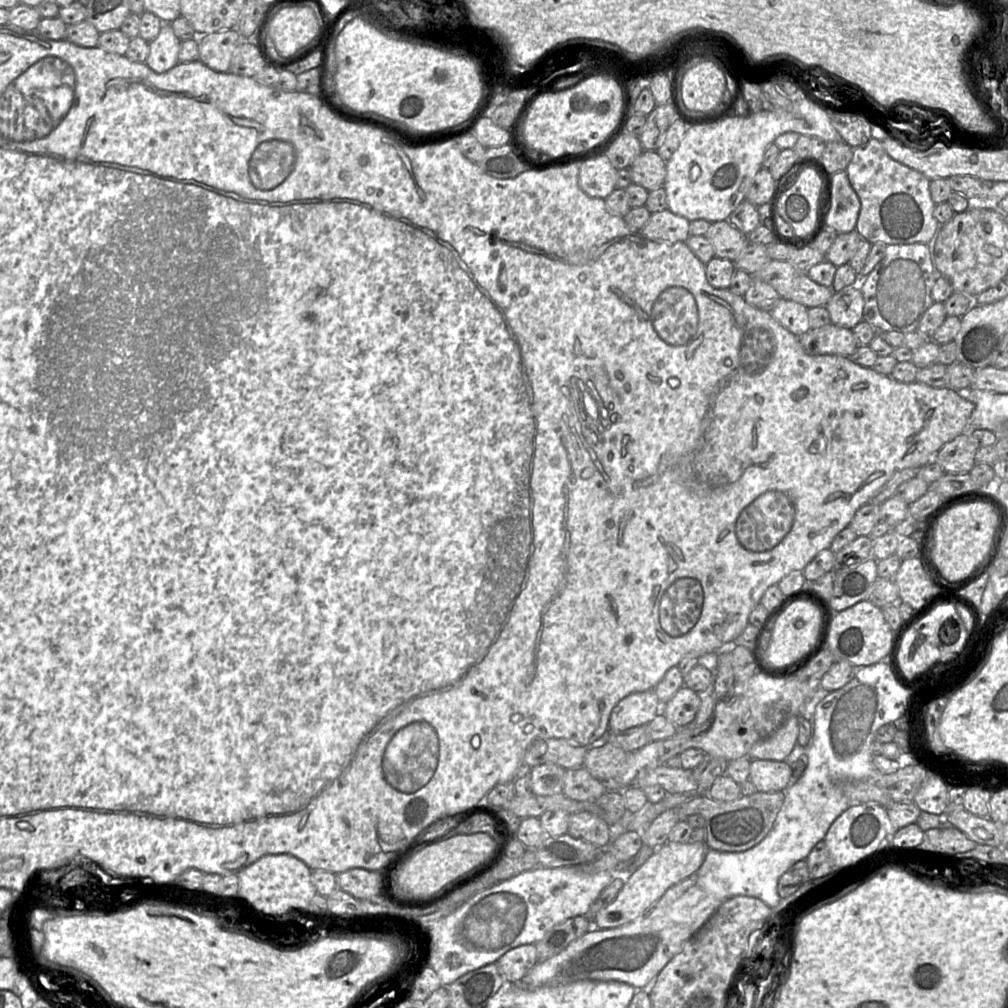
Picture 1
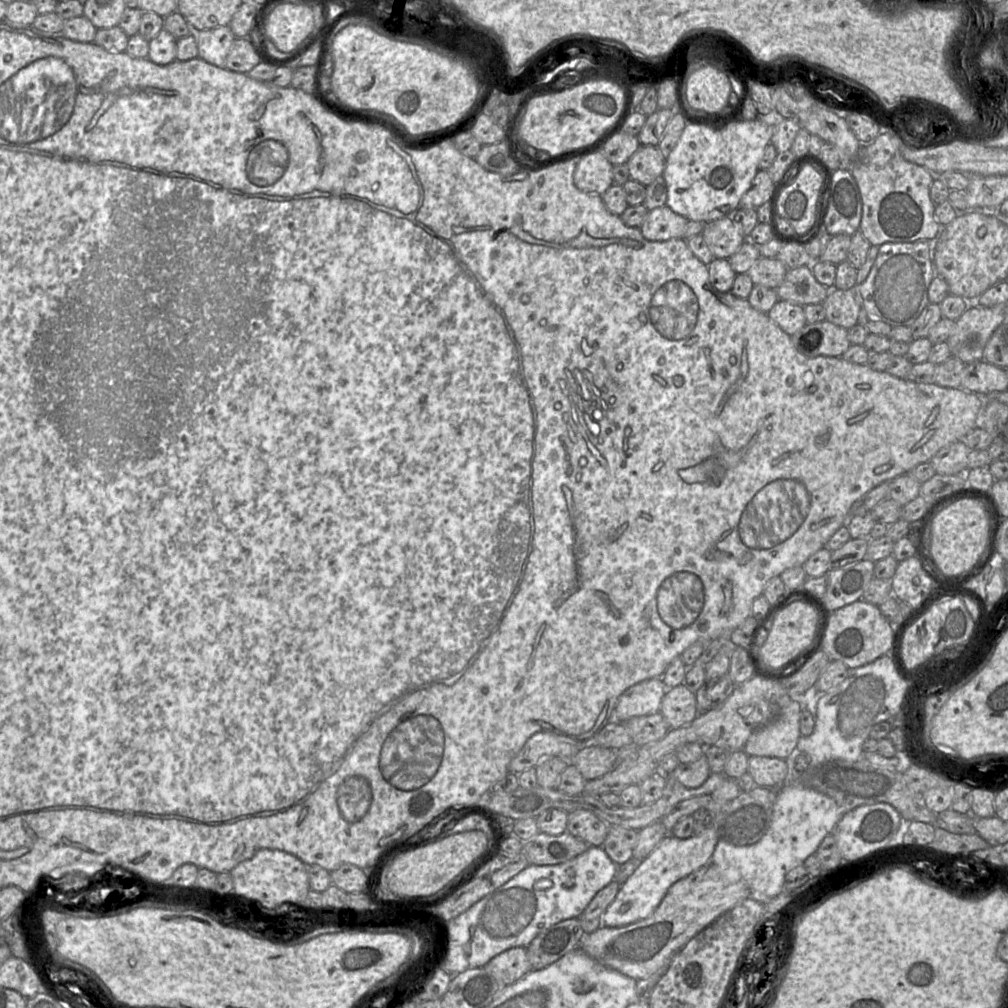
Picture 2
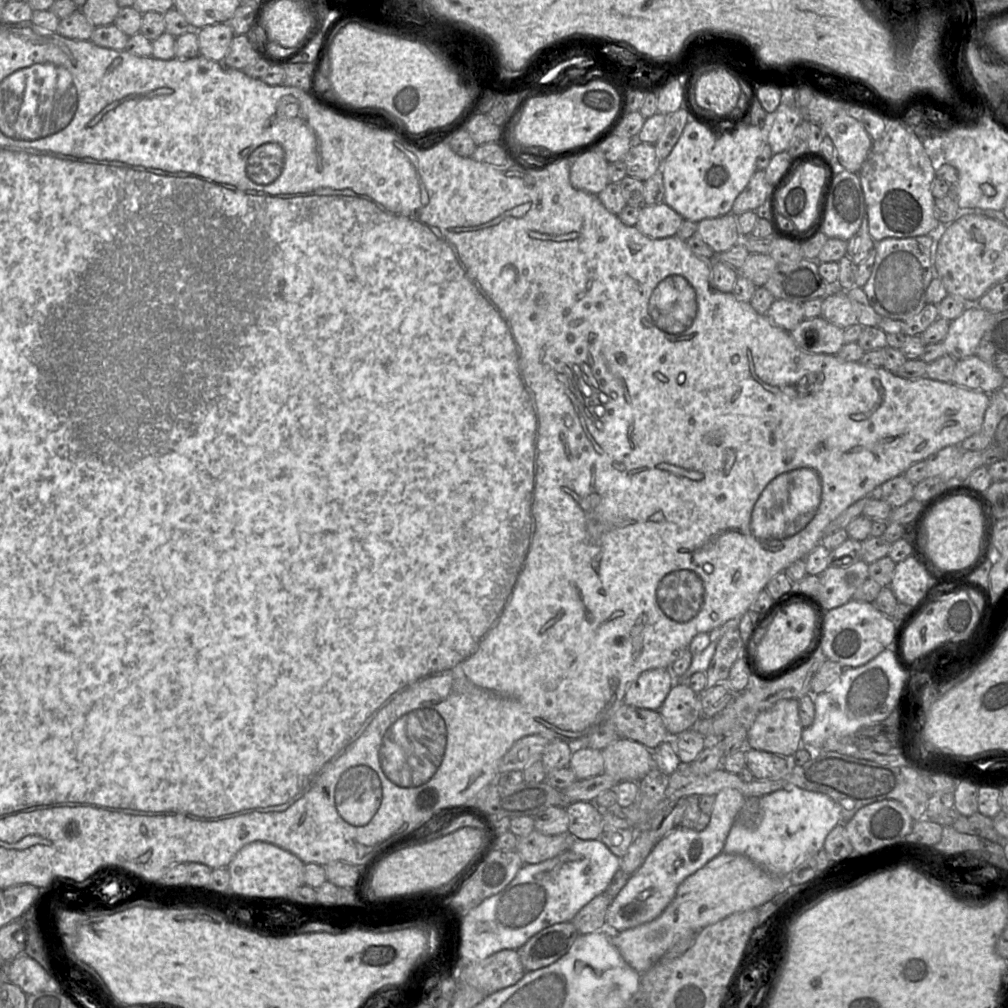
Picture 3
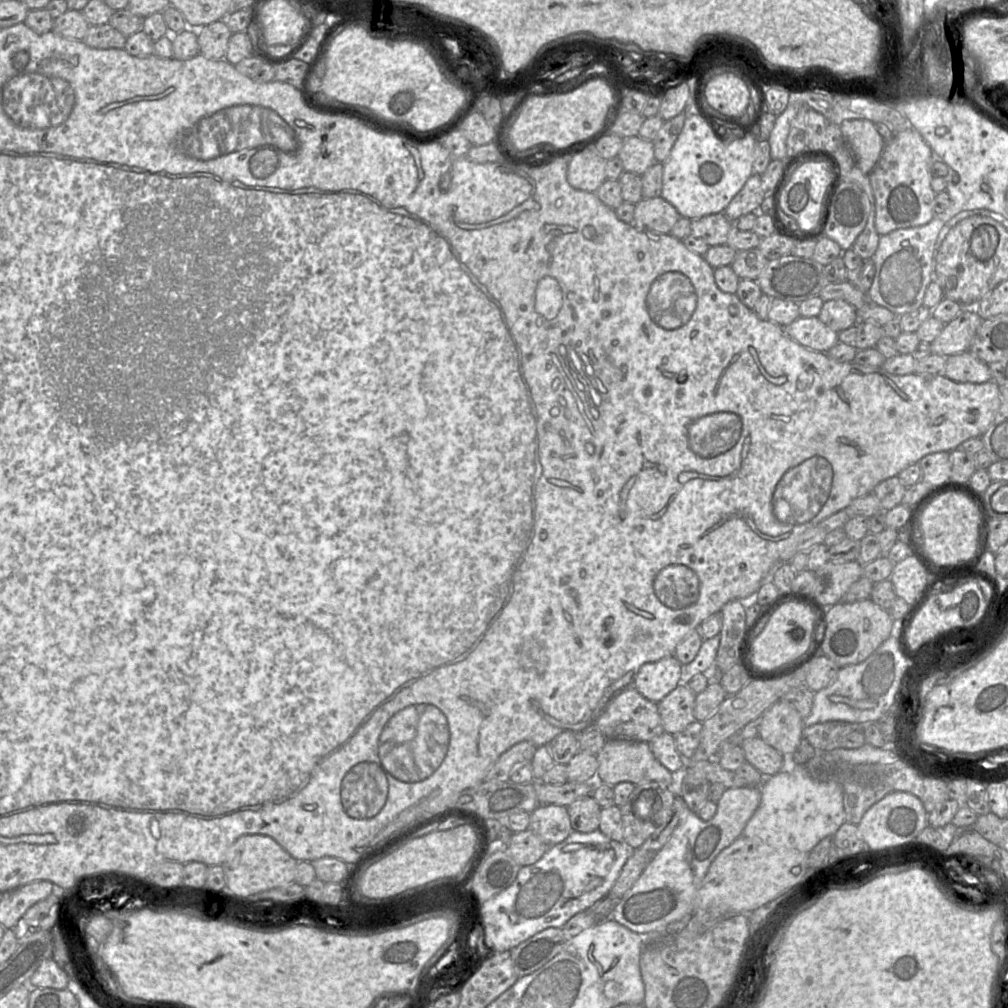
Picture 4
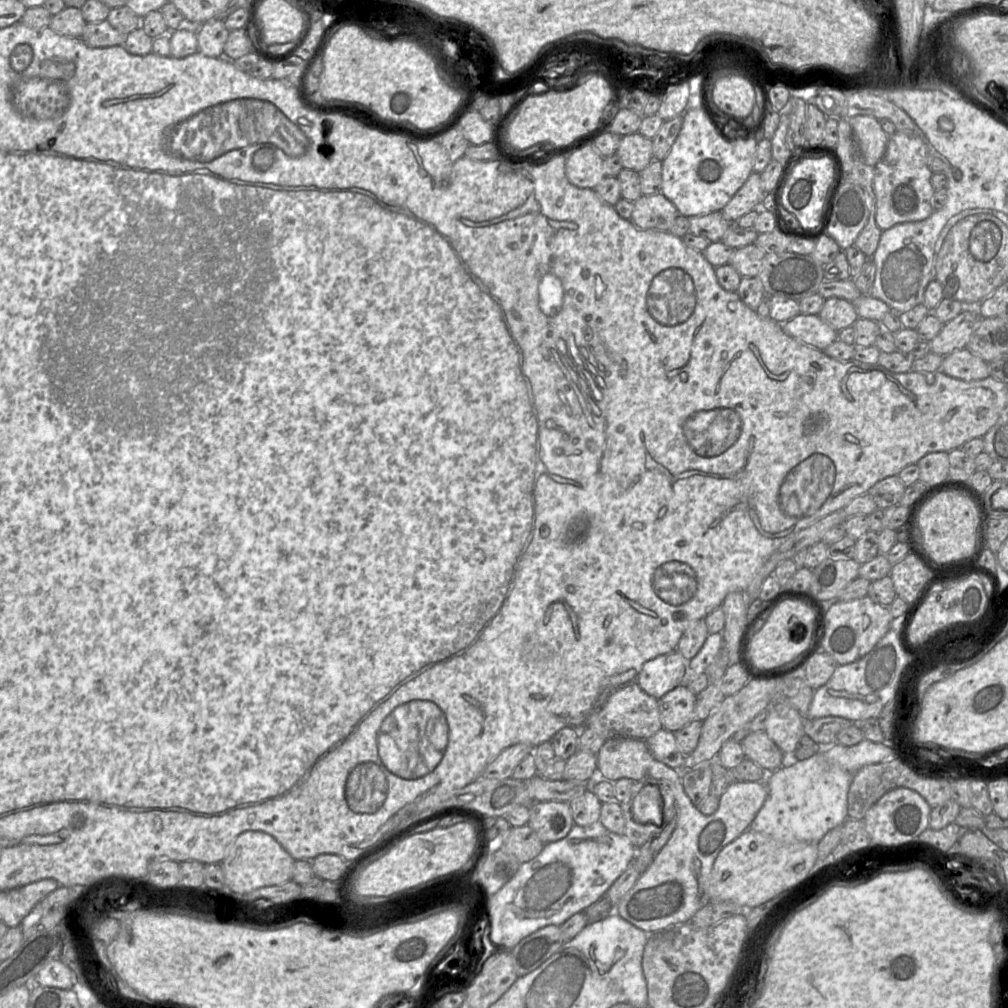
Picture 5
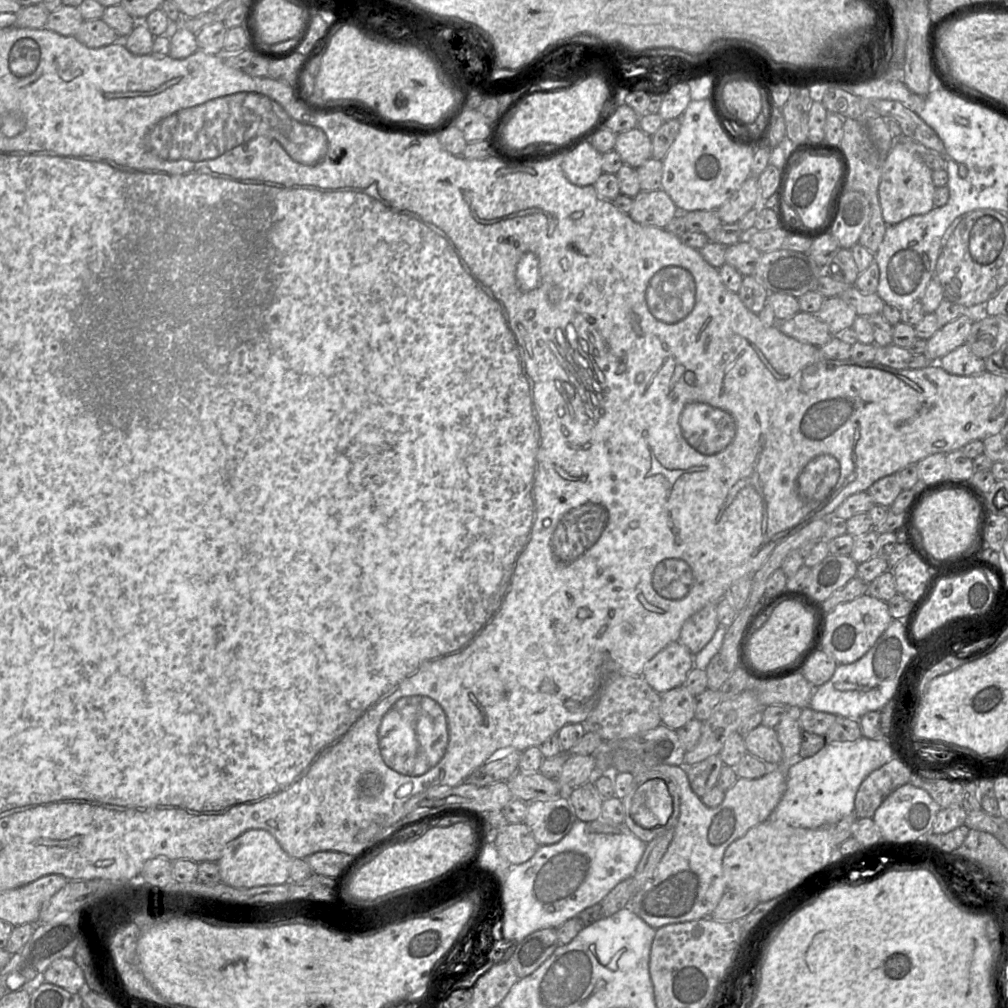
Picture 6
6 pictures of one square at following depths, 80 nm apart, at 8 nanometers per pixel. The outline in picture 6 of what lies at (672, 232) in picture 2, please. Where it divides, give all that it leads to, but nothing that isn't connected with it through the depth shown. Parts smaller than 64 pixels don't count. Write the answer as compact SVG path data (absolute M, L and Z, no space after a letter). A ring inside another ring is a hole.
M663 189L641 190L633 197L628 213L636 222L656 227L665 227L679 213L670 196Z

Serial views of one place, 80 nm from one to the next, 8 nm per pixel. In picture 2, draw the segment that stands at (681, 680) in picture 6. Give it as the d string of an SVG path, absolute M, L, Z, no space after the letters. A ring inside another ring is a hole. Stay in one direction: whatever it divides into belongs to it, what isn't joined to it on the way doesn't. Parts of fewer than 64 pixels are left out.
M662 677L647 679L630 686L618 698L613 708L613 718L623 723L632 717L660 712L666 691Z

